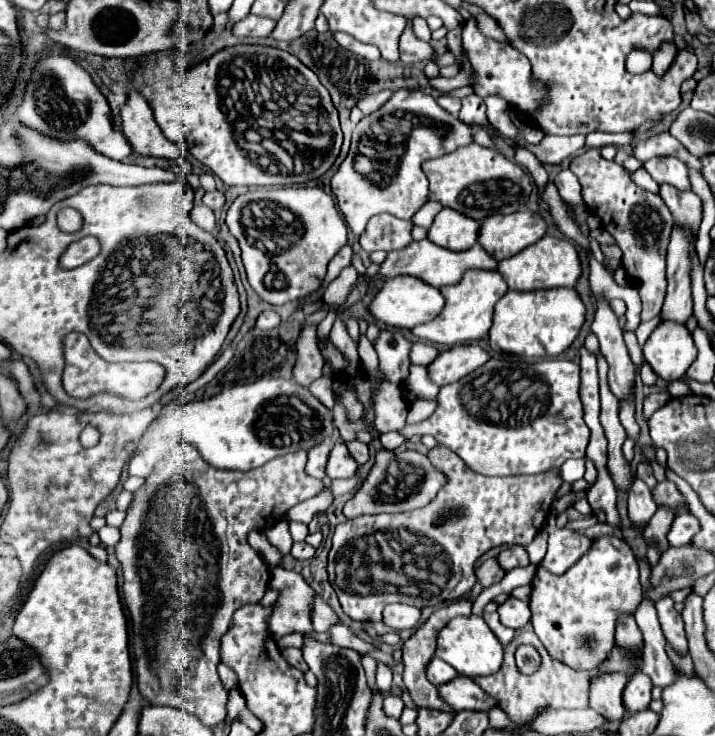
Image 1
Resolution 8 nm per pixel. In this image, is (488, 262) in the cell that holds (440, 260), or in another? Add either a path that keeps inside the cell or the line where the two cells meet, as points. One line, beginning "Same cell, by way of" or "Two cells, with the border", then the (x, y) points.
Same cell, by way of (464, 259)

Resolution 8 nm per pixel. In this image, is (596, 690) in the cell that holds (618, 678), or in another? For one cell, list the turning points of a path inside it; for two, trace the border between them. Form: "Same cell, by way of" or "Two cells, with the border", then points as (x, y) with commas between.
Same cell, by way of (607, 687)

